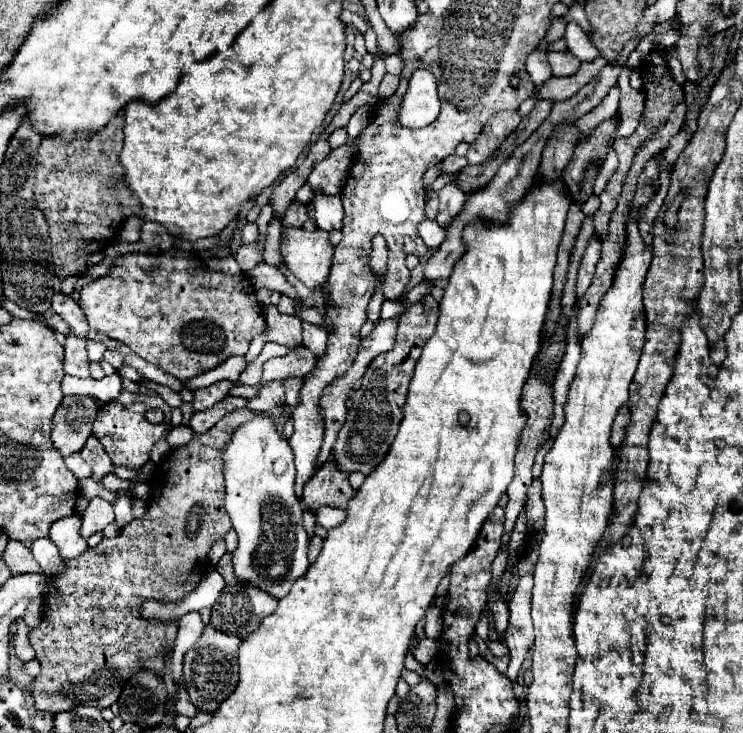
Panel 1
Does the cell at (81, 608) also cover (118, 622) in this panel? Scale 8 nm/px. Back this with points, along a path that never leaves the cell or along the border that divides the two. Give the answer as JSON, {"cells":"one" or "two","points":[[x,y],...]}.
{"cells":"one","points":[[87,615],[95,613]]}

